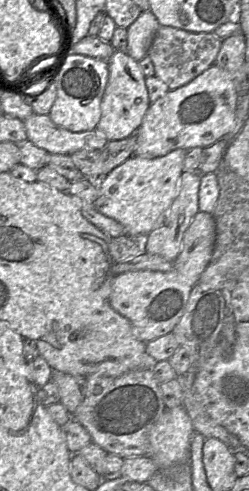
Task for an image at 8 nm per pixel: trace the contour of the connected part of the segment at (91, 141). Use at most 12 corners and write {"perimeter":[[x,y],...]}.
{"perimeter":[[49,115],[22,121],[27,139],[49,154],[101,150],[96,129],[71,132]]}

